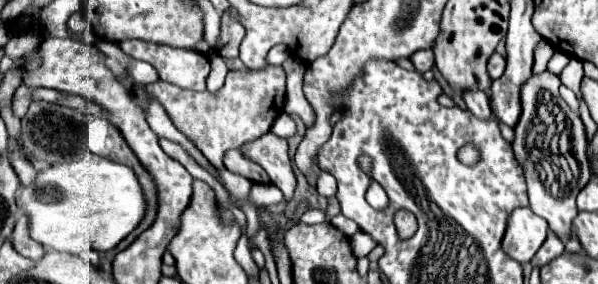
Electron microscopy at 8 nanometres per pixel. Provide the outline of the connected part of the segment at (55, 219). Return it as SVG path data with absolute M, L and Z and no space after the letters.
M91 152L81 160L39 170L33 186L19 190L17 202L29 218L31 238L47 252L81 254L89 248L107 252L115 248L145 214L145 198L135 172Z

